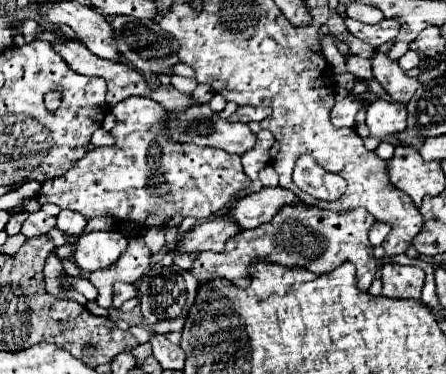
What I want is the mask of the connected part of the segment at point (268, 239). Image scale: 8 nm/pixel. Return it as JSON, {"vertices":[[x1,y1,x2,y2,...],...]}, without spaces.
{"vertices":[[283,207,273,221,251,229,241,231,227,241,223,253,205,251,199,253,197,261,193,263,193,271,197,273,199,283,207,283,213,277,223,277,237,287,249,285,247,267,253,259,269,259,283,267,305,267,313,273,329,273,343,261,351,261,357,267,357,287,367,291,371,281,375,279,375,257,373,247,369,243,369,231,375,219,365,209,351,209,351,211,325,211,317,207]]}

